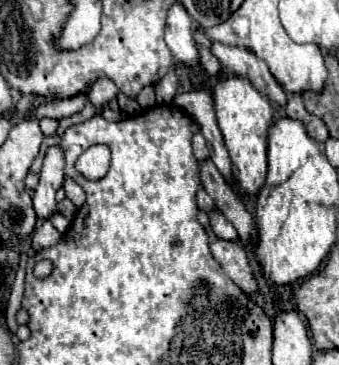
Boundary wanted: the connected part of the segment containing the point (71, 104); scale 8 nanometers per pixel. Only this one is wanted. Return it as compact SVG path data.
M76 95L72 99L54 99L54 101L38 105L34 109L34 117L36 119L42 119L42 117L56 117L56 119L70 117L72 113L82 111L84 101L86 101L86 95Z

